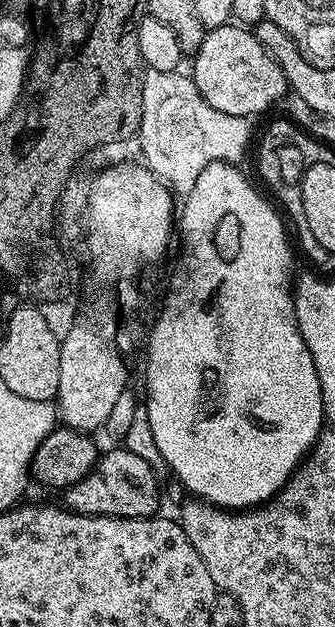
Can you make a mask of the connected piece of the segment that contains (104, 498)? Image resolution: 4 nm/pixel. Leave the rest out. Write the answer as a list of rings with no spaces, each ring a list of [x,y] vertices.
[[[117,447],[101,454],[94,469],[80,483],[65,490],[65,508],[73,513],[83,513],[93,517],[153,517],[159,512],[158,500],[162,493],[158,490],[159,474],[152,466],[134,455],[132,451]]]

